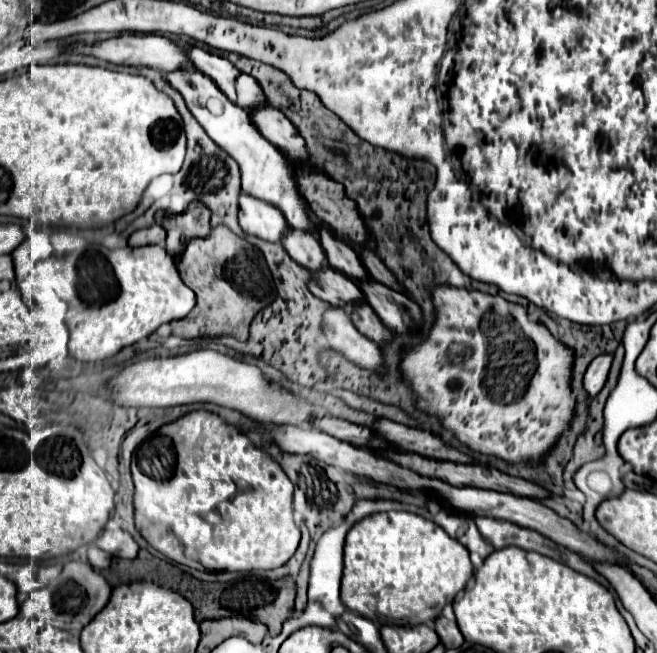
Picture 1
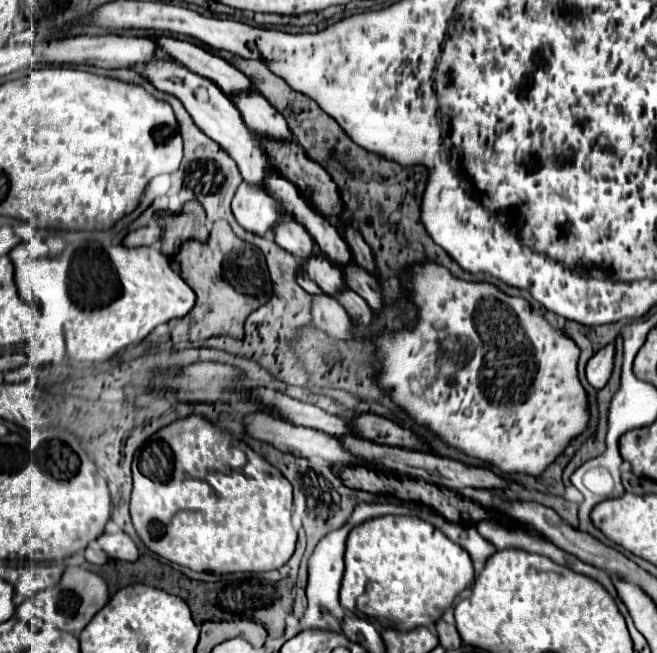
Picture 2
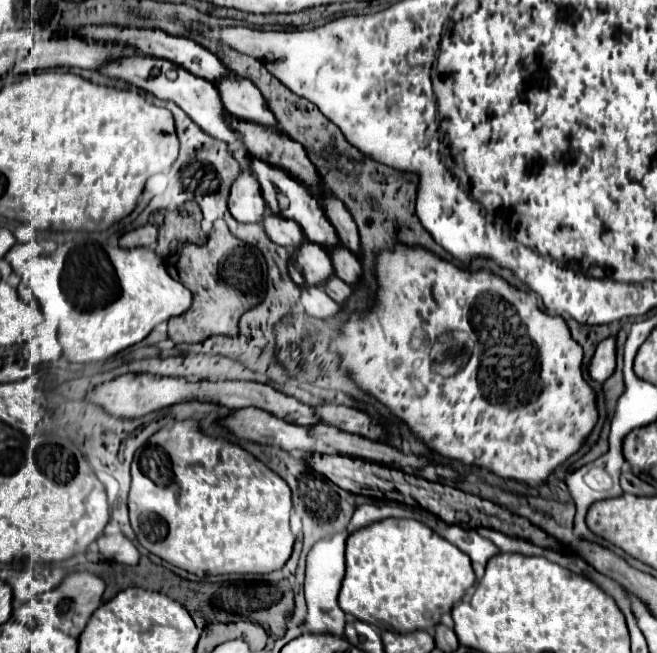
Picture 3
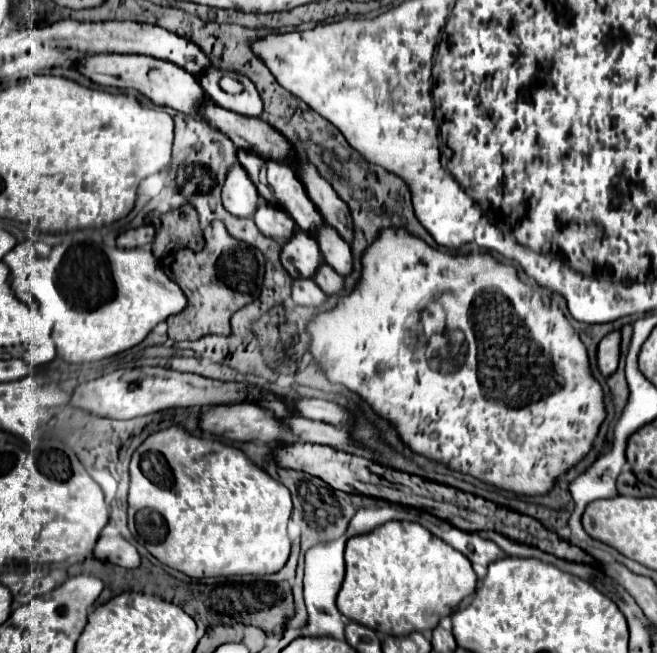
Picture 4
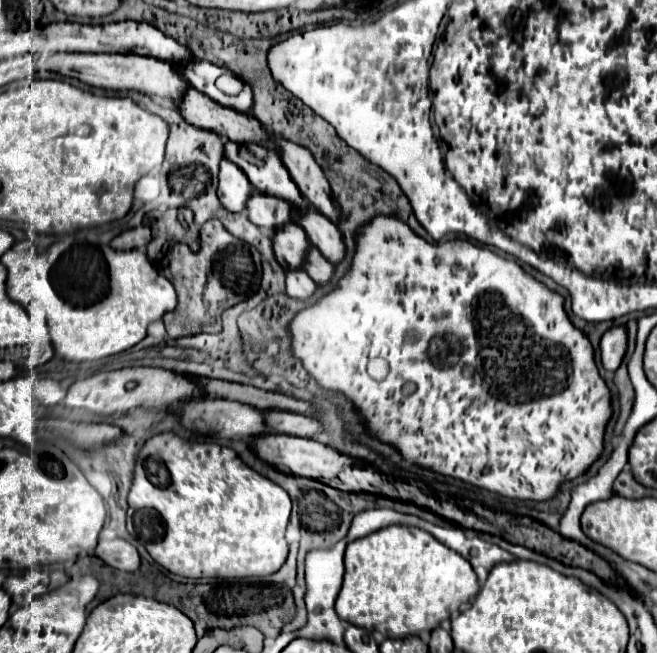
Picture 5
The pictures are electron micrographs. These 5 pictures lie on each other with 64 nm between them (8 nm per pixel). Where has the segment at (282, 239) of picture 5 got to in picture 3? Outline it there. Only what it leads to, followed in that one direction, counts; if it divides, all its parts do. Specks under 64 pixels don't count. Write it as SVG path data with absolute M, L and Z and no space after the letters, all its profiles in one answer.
M314 242L300 246L300 250L290 256L288 272L298 286L322 286L324 280L334 276L328 252Z

